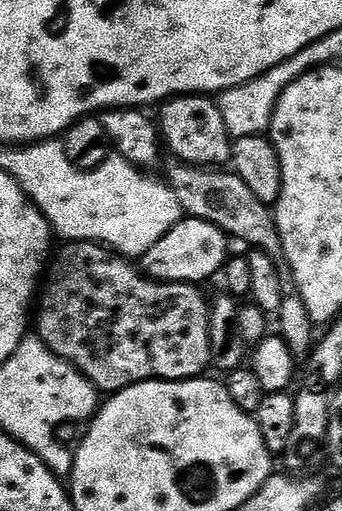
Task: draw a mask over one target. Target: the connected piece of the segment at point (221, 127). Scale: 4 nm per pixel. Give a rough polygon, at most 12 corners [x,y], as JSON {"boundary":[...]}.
{"boundary":[[211,95],[159,105],[158,131],[175,159],[231,161],[234,136]]}

